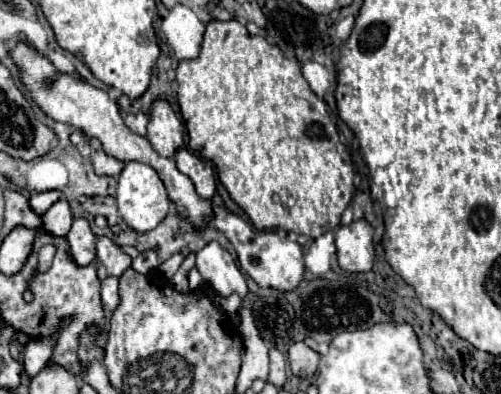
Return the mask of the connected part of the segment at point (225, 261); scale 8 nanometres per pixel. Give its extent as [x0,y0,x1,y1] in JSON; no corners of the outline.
[197,241,247,299]

